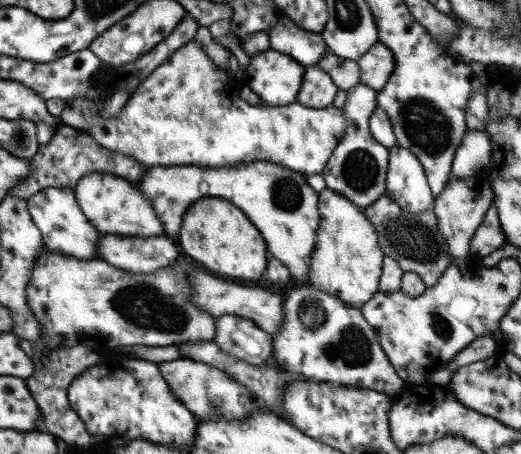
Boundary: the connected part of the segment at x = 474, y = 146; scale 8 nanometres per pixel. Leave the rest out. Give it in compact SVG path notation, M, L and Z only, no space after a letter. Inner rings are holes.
M465 131L455 149L449 179L470 177L473 172L485 171L489 163L492 144L486 131Z

